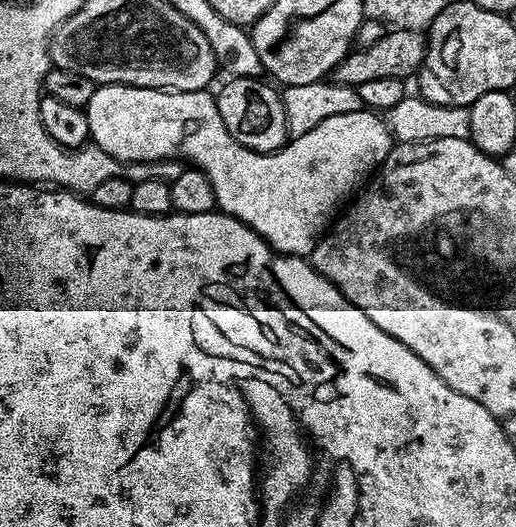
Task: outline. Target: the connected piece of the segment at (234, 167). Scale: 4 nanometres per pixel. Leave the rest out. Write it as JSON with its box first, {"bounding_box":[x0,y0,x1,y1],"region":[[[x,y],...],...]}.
{"bounding_box":[84,86,396,254],"region":[[[98,86],[92,100],[88,100],[84,108],[88,116],[90,142],[104,148],[108,156],[116,156],[116,160],[121,162],[155,162],[177,158],[193,164],[208,176],[212,192],[216,192],[217,209],[223,214],[231,214],[245,226],[251,226],[280,254],[311,254],[318,239],[339,217],[344,203],[359,193],[363,183],[381,167],[382,161],[396,145],[387,119],[363,108],[356,112],[344,112],[340,116],[328,116],[328,120],[320,120],[312,132],[304,132],[304,136],[299,138],[291,137],[280,150],[261,154],[237,142],[228,128],[224,128],[224,120],[220,120],[218,111],[218,99],[210,93],[209,89],[180,92],[139,86]]]}

